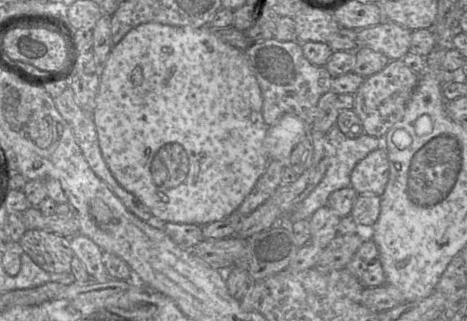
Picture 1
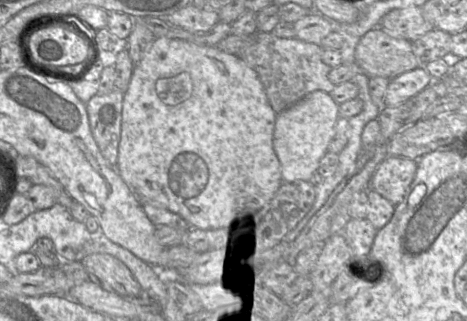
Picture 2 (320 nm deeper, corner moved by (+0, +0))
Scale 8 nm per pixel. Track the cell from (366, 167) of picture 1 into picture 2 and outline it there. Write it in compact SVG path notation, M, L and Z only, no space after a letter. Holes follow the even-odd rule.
M387 156L373 173L370 189L396 206L413 182L417 166L417 160Z

